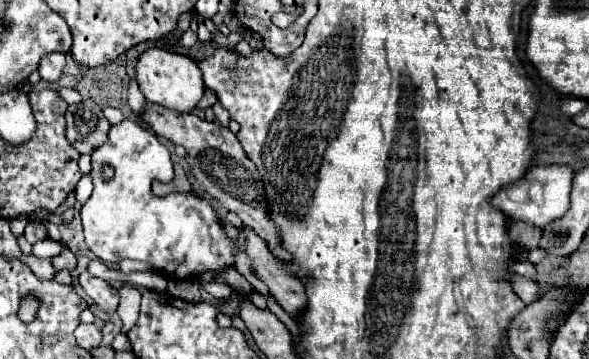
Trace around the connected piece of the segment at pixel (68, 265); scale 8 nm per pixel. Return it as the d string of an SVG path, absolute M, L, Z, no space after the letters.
M64 246L58 256L52 256L52 266L54 266L56 272L58 272L58 270L64 270L64 268L66 268L66 270L74 270L74 266L76 266L76 256L72 254L72 250L70 250L68 246Z

